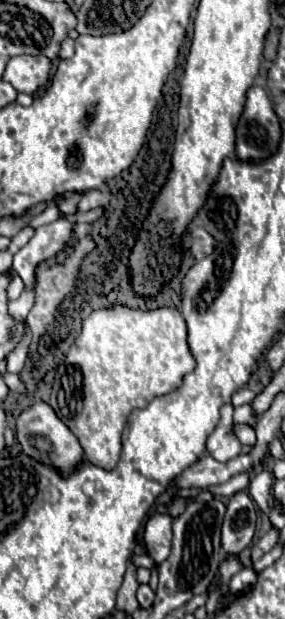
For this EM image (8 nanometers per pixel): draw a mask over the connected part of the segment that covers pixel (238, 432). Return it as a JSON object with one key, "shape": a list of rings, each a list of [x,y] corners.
{"shape":[[[235,424],[235,436],[241,440],[241,444],[255,444],[255,430],[247,424]]]}

